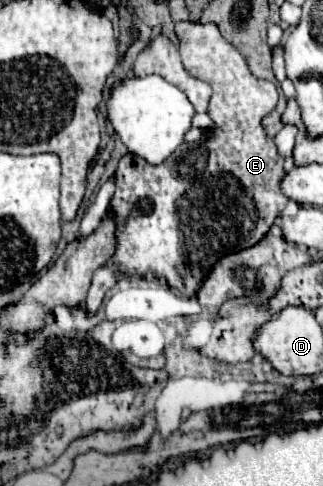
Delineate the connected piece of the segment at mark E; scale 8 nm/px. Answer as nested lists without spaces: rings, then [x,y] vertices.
[[[176,23],[174,31],[180,41],[178,49],[184,67],[188,67],[188,71],[198,79],[206,81],[214,91],[210,101],[218,103],[210,103],[208,107],[214,125],[202,141],[180,145],[160,165],[150,165],[132,153],[126,153],[120,159],[114,173],[116,193],[110,201],[110,209],[118,219],[118,249],[112,261],[122,269],[122,275],[146,275],[146,271],[154,271],[154,275],[164,277],[170,287],[190,297],[196,293],[202,277],[206,277],[206,269],[210,269],[222,253],[234,253],[256,245],[286,207],[288,199],[278,187],[284,173],[284,157],[278,153],[274,139],[270,139],[262,127],[262,119],[278,101],[278,93],[274,93],[276,85],[254,77],[240,49],[224,39],[214,23]]]

